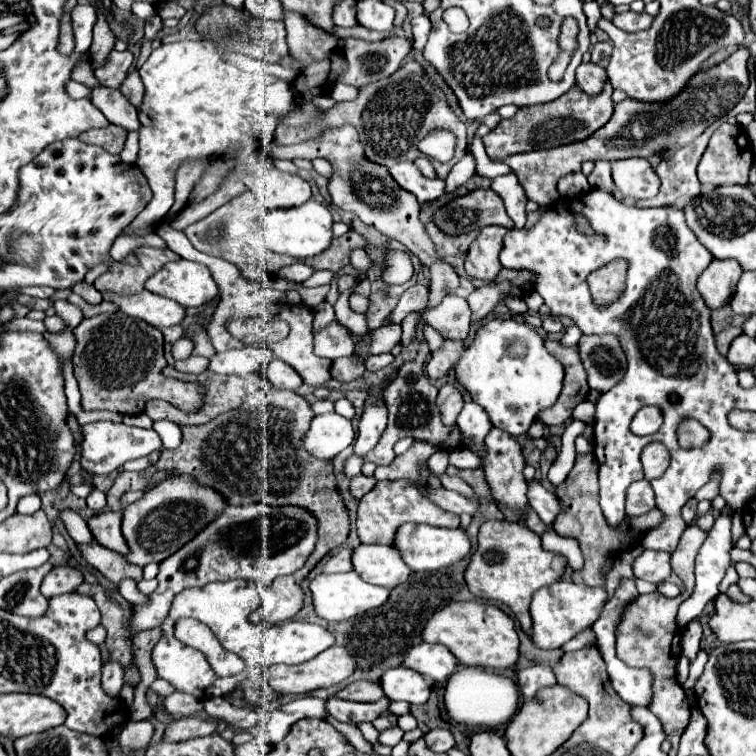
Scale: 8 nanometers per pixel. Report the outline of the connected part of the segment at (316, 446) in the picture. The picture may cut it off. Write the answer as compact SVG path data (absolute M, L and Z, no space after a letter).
M337 413L317 415L311 421L309 431L303 435L303 447L311 457L329 461L347 449L353 443L353 437L355 433L349 419Z

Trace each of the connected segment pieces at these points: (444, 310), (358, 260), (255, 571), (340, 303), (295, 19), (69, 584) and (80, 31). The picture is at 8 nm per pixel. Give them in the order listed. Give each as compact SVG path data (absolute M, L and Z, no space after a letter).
M445 297L445 303L439 303L435 311L425 311L423 319L445 337L465 341L471 327L471 309L461 297Z
M361 247L351 249L351 253L349 253L349 261L351 261L353 267L357 267L357 269L361 269L361 271L367 271L369 265L371 265L371 261L365 257L365 251L363 251Z
M263 503L247 507L225 507L223 513L199 531L177 553L159 563L159 587L143 605L133 605L127 621L129 635L157 627L165 619L173 595L187 587L201 587L209 581L247 579L261 587L269 587L275 577L291 575L303 567L305 559L315 549L317 523L299 507L267 507Z
M348 289L340 294L334 305L336 319L351 332L364 335L368 332L365 314L354 312L349 306L349 297L353 289Z
M285 11L283 17L285 29L287 29L287 45L289 53L295 55L295 59L303 59L303 63L319 61L331 47L337 45L337 37L321 27L315 27L303 13L297 11Z
M53 567L41 585L43 595L63 595L63 593L73 593L77 587L83 583L83 575L77 569L71 567Z
M77 5L71 11L71 23L75 33L75 51L87 51L91 47L91 29L95 25L95 9Z

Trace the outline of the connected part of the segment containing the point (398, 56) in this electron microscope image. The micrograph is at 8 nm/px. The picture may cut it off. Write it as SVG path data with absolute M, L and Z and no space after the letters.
M397 35L385 37L375 43L353 37L347 37L343 41L343 55L347 57L349 69L347 75L343 75L341 83L357 89L393 75L401 67L405 55L411 51L411 43L405 37Z

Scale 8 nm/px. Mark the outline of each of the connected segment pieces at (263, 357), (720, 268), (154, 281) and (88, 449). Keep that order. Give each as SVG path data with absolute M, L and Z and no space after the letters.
M262 343L264 347L253 347L257 345L249 345L249 347L243 347L243 349L231 349L231 351L223 351L223 353L215 353L209 361L209 371L213 373L219 373L219 375L247 375L247 373L253 373L257 369L261 369L269 359L271 359L271 351L269 351L271 345L275 343L269 343L269 345Z
M713 259L709 263L709 267L697 279L697 291L709 309L719 309L731 299L741 273L743 269L735 259Z
M185 259L165 263L145 281L145 289L169 297L183 307L203 307L219 295L209 269Z
M111 421L87 423L87 425L81 425L81 435L83 435L83 441L81 441L79 463L89 477L109 475L111 471L123 467L125 461L137 459L137 457L143 457L161 449L161 437L153 429L127 427L123 423L111 423Z

